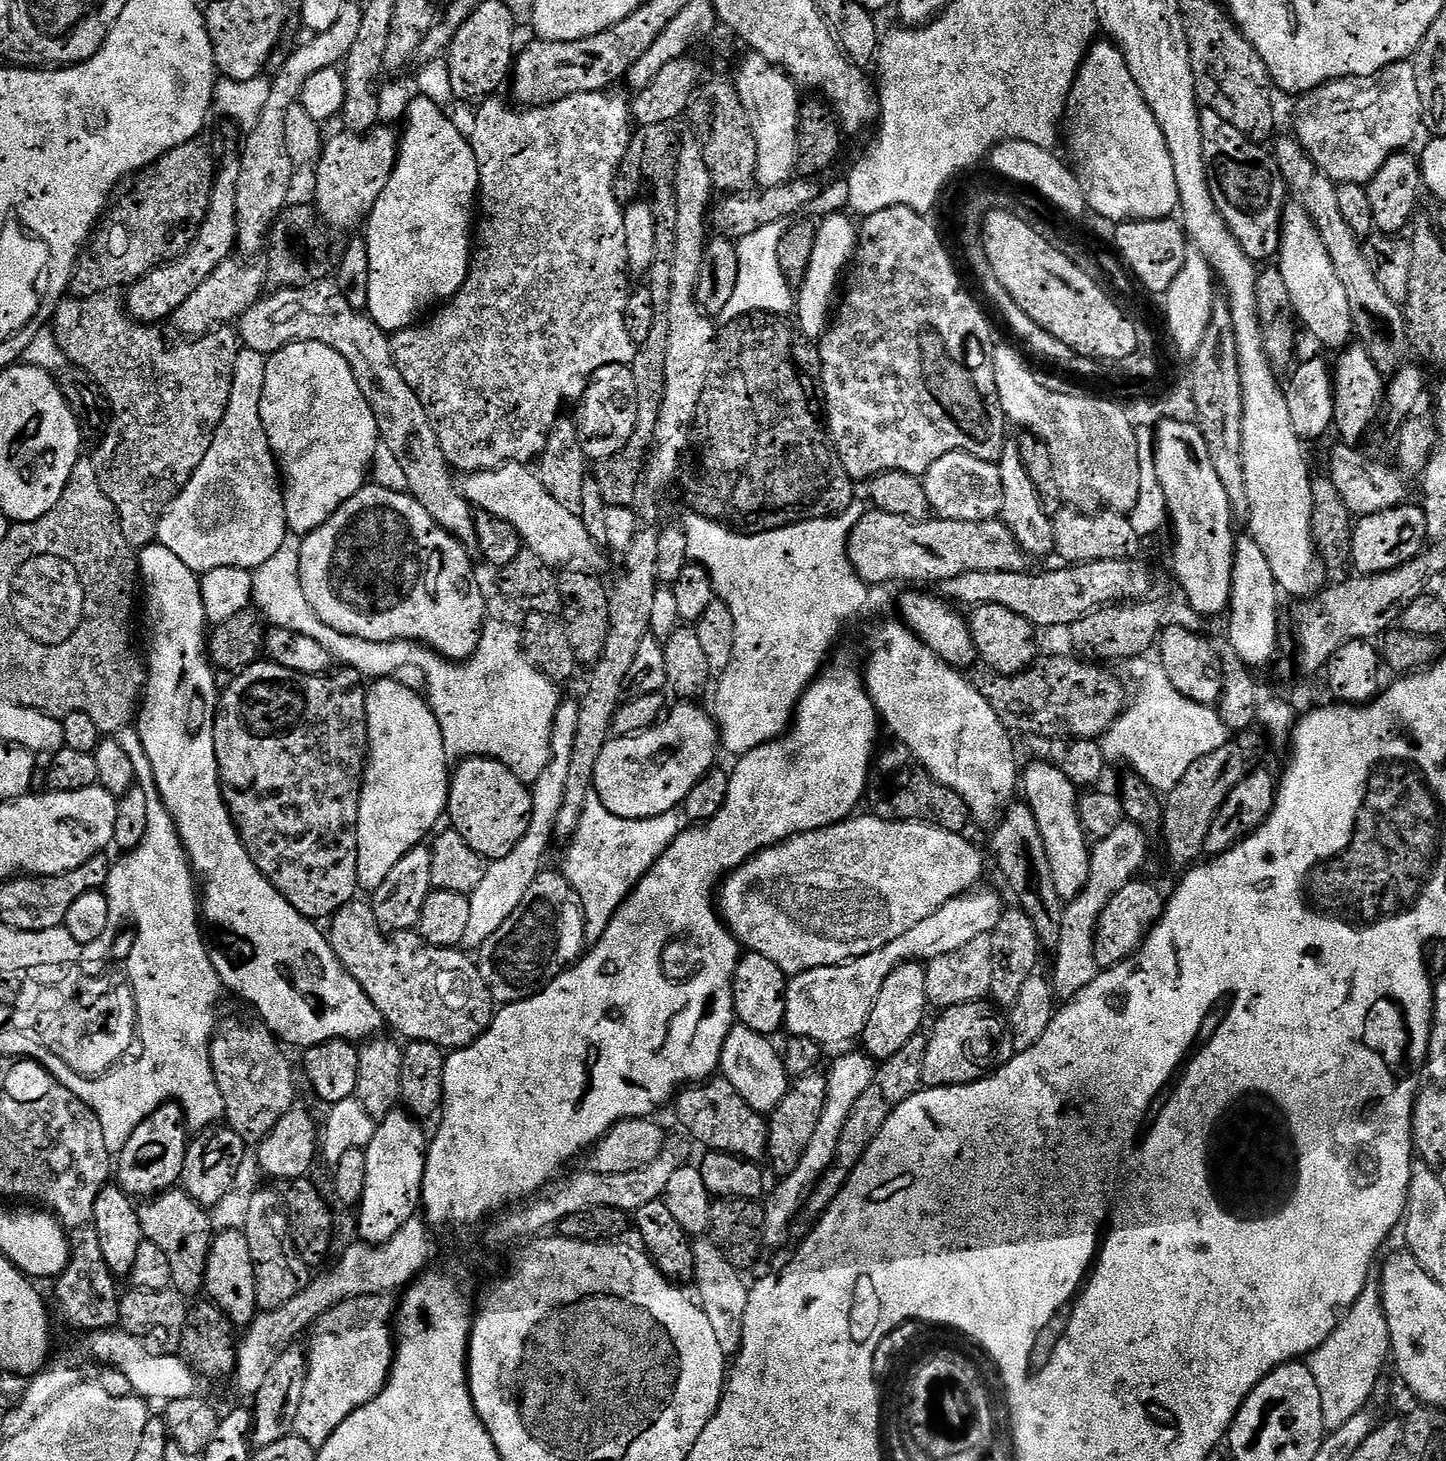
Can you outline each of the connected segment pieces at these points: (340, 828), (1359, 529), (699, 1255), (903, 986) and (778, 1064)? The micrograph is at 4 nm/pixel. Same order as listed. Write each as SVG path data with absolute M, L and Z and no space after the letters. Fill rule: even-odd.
M257 662L248 668L242 668L239 672L231 677L232 680L228 684L228 689L221 691L218 696L218 703L214 713L214 723L212 726L212 734L214 740L214 750L216 751L216 761L220 767L220 792L224 796L224 805L228 808L228 813L232 815L232 822L236 825L237 832L240 833L240 840L244 844L244 849L248 851L248 857L254 862L256 869L270 881L282 894L282 898L286 898L286 902L290 902L290 906L294 906L294 910L298 910L298 914L307 916L313 922L320 922L320 919L331 918L335 916L339 908L345 908L346 905L353 903L357 899L358 885L356 882L356 823L358 822L358 810L360 809L360 785L364 779L364 770L366 767L366 749L368 746L368 723L366 722L366 706L364 705L365 689L360 689L362 677L356 671L347 667L341 667L338 671L332 670L323 675L312 675L310 673L298 673L294 670L284 669L280 665L271 662Z
M1411 502L1382 510L1378 514L1359 517L1352 530L1350 557L1352 556L1352 564L1356 567L1353 569L1360 574L1394 570L1420 555L1427 536L1428 523L1424 517L1424 509L1417 505L1415 508Z
M697 1239L691 1249L693 1281L698 1292L696 1298L699 1306L709 1319L724 1355L735 1355L740 1350L742 1318L745 1316L749 1287L741 1279L741 1273L730 1264L726 1255L711 1239Z
M909 962L890 970L890 978L882 982L882 990L878 990L878 998L874 998L874 1010L870 1010L869 1025L865 1028L862 1037L863 1051L871 1056L873 1061L888 1060L893 1052L902 1049L908 1040L918 1035L916 1016L924 1016L930 1012L926 994L927 973L928 969L923 963ZM892 1024L900 1024L901 1029L895 1028Z
M736 1024L727 1035L720 1054L721 1075L736 1088L736 1092L752 1109L761 1114L770 1114L780 1105L790 1083L784 1061L772 1042L769 1037L758 1035L748 1027Z

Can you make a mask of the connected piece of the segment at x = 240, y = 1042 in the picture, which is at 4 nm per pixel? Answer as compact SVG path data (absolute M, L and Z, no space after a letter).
M238 1020L223 1021L209 1044L215 1084L222 1094L225 1123L250 1146L259 1145L296 1102L290 1064L279 1047L279 1041L263 1024L254 1026Z

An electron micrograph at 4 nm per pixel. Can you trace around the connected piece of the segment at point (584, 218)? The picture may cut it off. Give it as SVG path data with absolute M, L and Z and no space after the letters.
M607 91L583 92L555 100L553 104L528 106L523 110L507 108L502 101L496 100L497 98L489 98L477 107L480 109L477 110L476 121L472 124L470 143L474 158L478 162L480 191L468 277L458 294L436 310L441 312L433 311L427 317L428 321L425 319L423 322L417 322L411 328L404 328L391 337L394 362L406 386L410 386L410 390L424 407L442 454L453 469L457 468L457 473L486 472L490 468L499 468L502 464L527 465L535 461L547 446L548 433L561 415L560 407L563 406L564 400L579 401L586 390L588 380L595 372L602 370L602 366L631 365L636 356L638 344L632 339L632 333L626 323L630 301L624 297L624 276L626 277L628 263L624 233L625 209L620 208L619 202L616 201L616 178L618 179L618 173L621 171L634 128L630 123L629 101L608 95L612 94Z

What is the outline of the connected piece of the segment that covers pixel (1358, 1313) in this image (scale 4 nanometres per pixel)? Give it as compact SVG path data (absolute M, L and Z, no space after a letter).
M1370 1278L1363 1292L1345 1314L1321 1347L1309 1357L1308 1365L1318 1385L1322 1400L1325 1429L1336 1430L1352 1416L1363 1411L1368 1398L1372 1398L1379 1383L1380 1370L1391 1351L1388 1324L1380 1304L1380 1283Z

